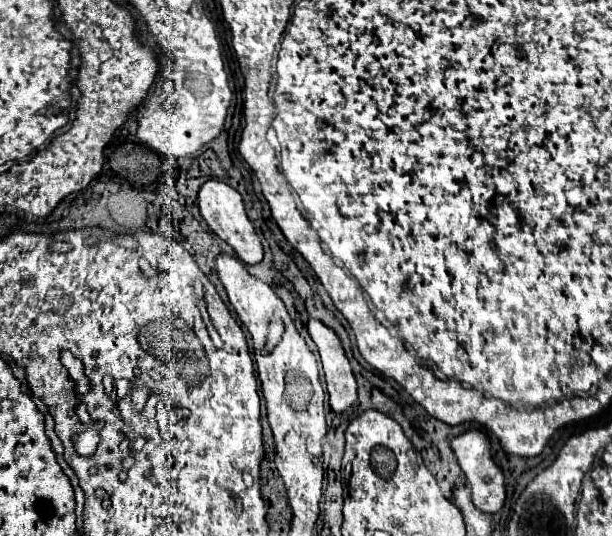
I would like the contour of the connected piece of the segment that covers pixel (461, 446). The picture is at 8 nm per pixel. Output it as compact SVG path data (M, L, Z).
M470 430L470 432L454 438L452 448L454 448L454 454L460 462L460 468L464 470L464 474L468 478L468 484L472 486L474 506L478 510L486 512L486 514L498 512L504 506L504 500L506 500L506 476L504 476L502 468L494 462L490 438L480 430Z

